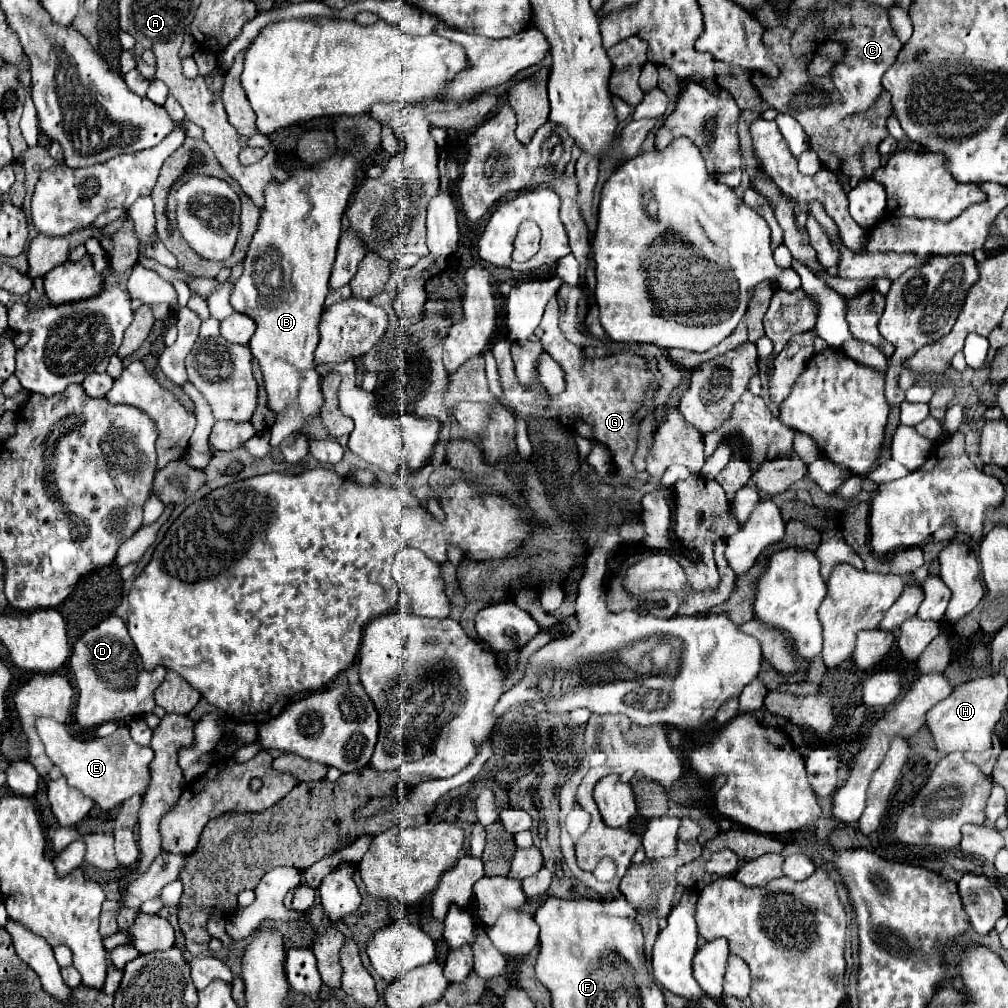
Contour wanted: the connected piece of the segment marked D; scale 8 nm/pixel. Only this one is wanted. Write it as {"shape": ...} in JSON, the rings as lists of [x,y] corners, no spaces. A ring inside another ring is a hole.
{"shape":[[[120,616],[106,618],[78,638],[72,648],[70,668],[78,686],[78,706],[74,716],[82,730],[94,730],[106,722],[150,714],[156,706],[154,690],[166,676],[166,668],[160,666],[152,672],[144,670],[140,654],[132,644],[128,628]]]}

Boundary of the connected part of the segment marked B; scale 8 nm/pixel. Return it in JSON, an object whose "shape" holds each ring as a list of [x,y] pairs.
{"shape":[[[336,152],[336,156],[332,156],[330,160],[322,160],[312,168],[292,172],[290,180],[286,180],[284,184],[276,182],[266,188],[266,204],[262,208],[258,232],[254,234],[244,260],[244,274],[234,284],[234,294],[230,294],[232,308],[256,322],[256,332],[250,338],[248,348],[260,362],[264,388],[268,394],[268,408],[276,416],[274,424],[270,426],[270,446],[280,446],[286,436],[300,432],[306,424],[320,416],[324,404],[320,374],[314,364],[314,350],[320,340],[318,322],[324,310],[324,300],[328,296],[328,280],[336,258],[336,246],[342,234],[342,214],[348,206],[352,188],[356,186],[356,160],[358,156]]]}

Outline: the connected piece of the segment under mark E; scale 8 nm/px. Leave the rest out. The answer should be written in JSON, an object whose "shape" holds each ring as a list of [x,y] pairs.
{"shape":[[[38,718],[34,726],[38,732],[44,732],[44,750],[48,758],[54,762],[54,766],[58,766],[60,772],[66,776],[68,784],[78,788],[84,796],[92,798],[102,810],[110,810],[122,804],[126,798],[134,794],[142,796],[146,792],[146,786],[150,782],[148,764],[152,762],[154,752],[148,746],[136,744],[126,726],[120,726],[114,734],[106,738],[96,738],[88,742],[72,738],[66,726],[56,722],[54,718]]]}

